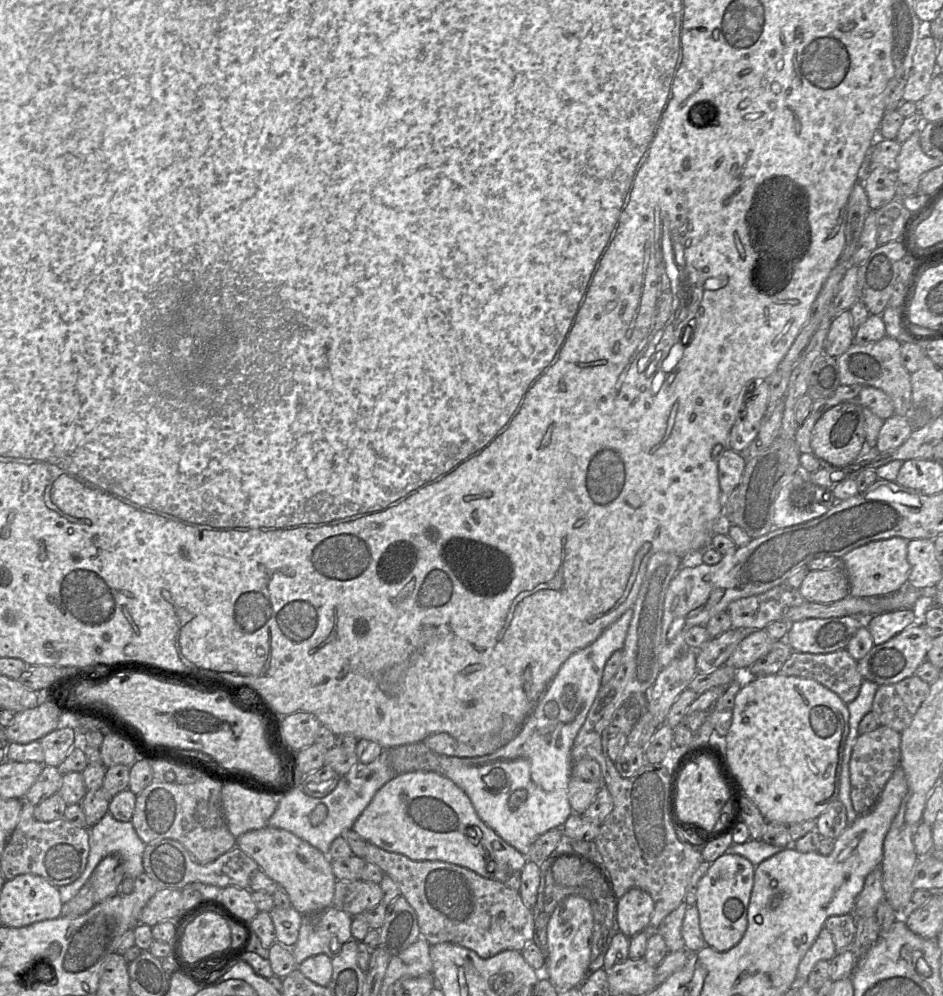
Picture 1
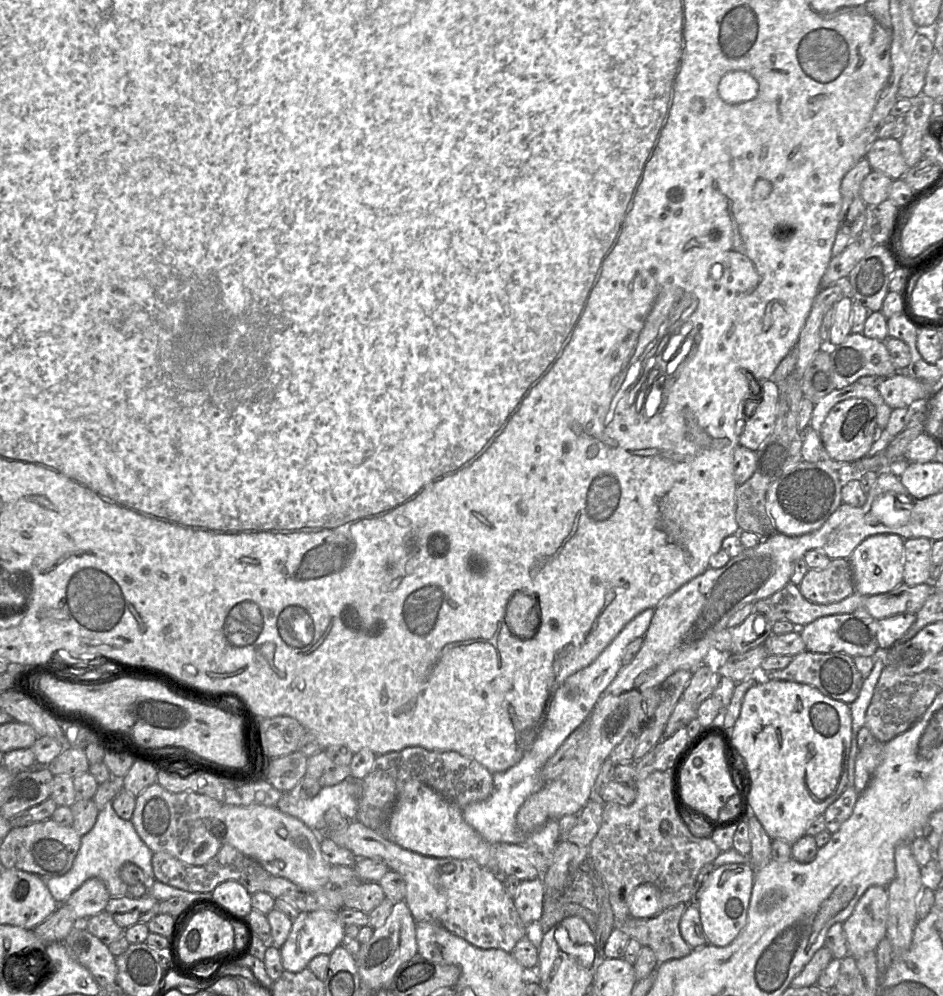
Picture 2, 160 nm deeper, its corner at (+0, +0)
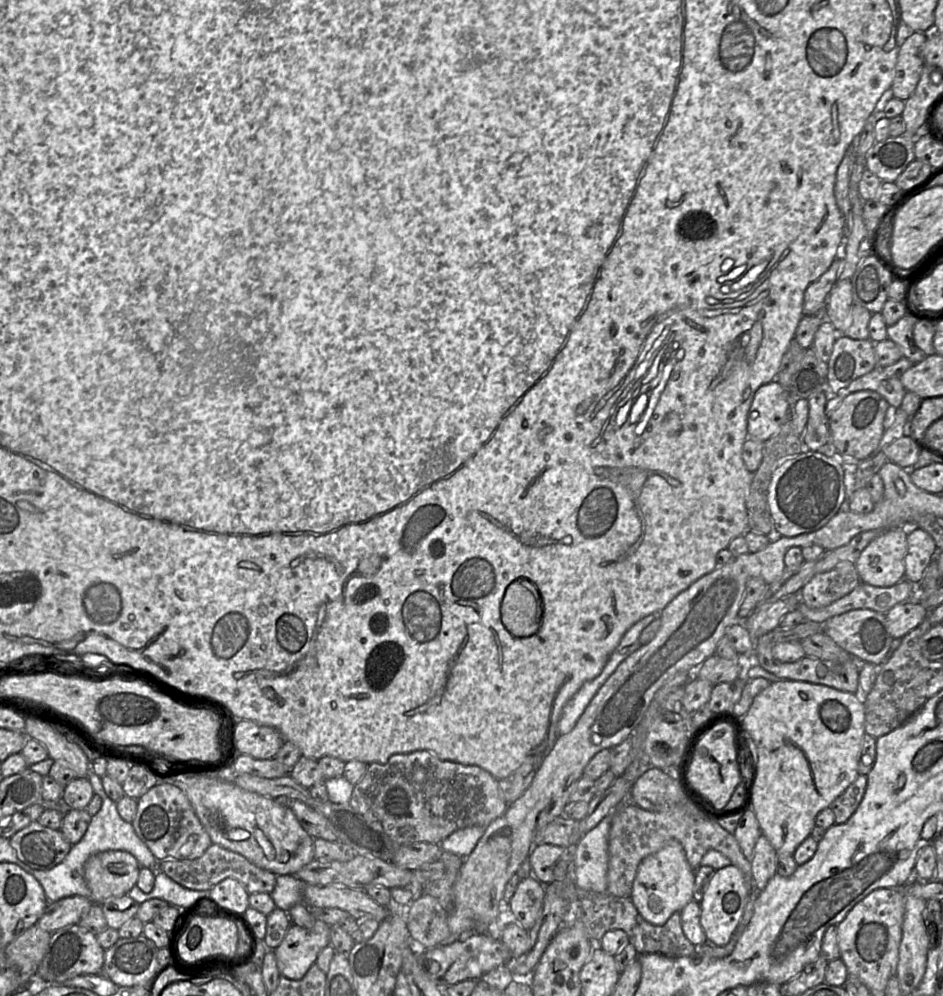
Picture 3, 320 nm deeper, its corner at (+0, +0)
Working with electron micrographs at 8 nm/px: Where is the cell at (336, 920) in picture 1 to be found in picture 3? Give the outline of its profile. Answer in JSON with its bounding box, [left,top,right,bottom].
[273,920,331,980]

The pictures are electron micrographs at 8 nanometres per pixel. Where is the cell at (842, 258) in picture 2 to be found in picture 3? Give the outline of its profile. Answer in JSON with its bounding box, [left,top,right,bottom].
[803,257,842,315]

